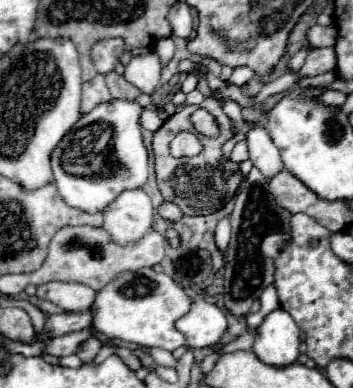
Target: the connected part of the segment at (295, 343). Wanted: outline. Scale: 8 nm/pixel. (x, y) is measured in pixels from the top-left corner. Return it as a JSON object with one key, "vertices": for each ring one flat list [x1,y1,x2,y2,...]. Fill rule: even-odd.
{"vertices":[[281,306,269,312,257,328,253,352,269,366,287,366,299,356,299,326]]}

